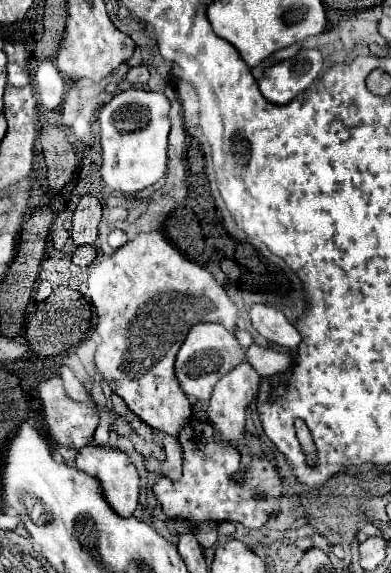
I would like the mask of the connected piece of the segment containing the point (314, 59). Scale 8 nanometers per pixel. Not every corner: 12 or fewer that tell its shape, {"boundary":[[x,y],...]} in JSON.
{"boundary":[[319,49],[269,67],[259,89],[287,105],[319,77]]}

